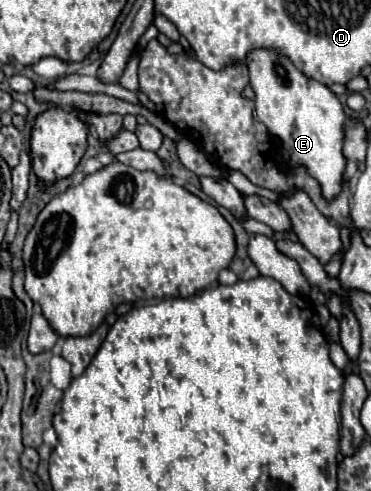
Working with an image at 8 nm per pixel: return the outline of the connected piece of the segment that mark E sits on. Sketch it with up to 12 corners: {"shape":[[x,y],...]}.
{"shape":[[274,50],[248,56],[256,118],[326,202],[344,186],[346,114]]}

